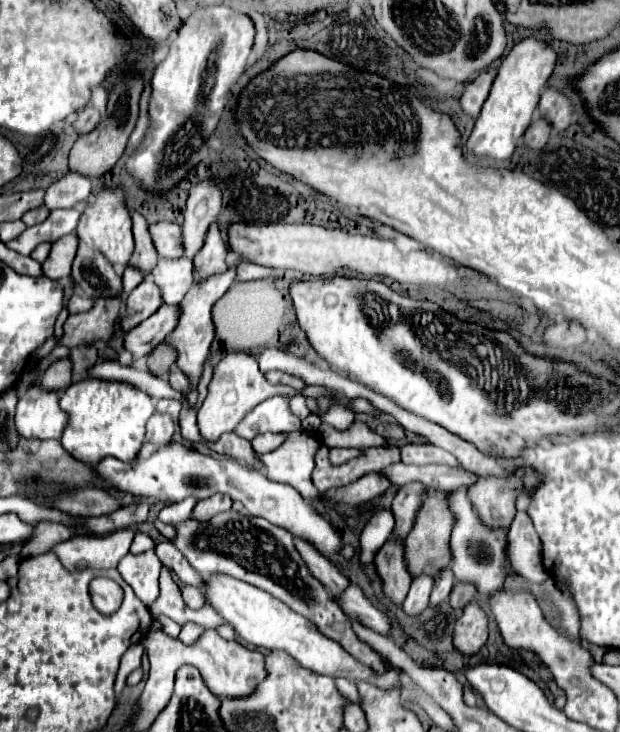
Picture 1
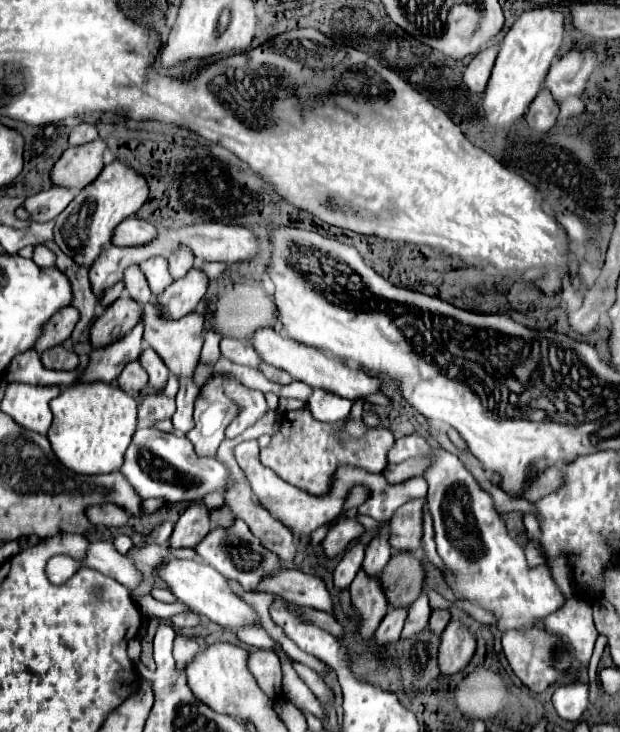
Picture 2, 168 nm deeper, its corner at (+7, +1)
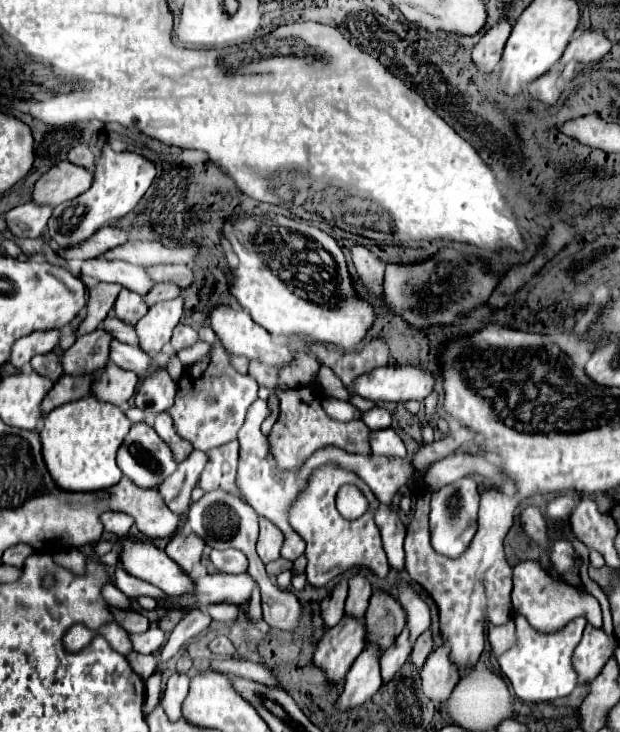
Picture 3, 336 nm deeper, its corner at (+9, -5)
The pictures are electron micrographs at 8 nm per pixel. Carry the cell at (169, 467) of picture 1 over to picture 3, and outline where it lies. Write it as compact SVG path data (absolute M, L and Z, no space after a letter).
M143 421L131 425L125 441L119 447L117 465L123 471L123 475L127 475L135 485L139 485L143 489L159 487L167 479L167 475L171 475L177 469L167 443L163 443L163 439L155 433L155 429L149 427L147 423L143 423Z

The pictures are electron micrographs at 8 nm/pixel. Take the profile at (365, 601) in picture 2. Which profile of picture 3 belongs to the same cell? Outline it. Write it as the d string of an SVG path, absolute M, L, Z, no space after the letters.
M343 617L337 627L327 631L315 649L313 663L327 673L327 683L341 683L351 663L365 649L365 627L363 621Z

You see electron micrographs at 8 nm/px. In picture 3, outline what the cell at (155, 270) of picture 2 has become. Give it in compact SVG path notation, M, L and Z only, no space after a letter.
M87 259L83 261L81 273L87 277L93 277L97 281L105 283L119 283L139 295L147 295L147 291L155 285L149 275L145 273L143 267L131 265L127 261L117 261L117 259Z

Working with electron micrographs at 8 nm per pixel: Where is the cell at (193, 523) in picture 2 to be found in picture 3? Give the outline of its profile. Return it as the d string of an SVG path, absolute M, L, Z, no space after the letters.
M179 533L179 535L173 535L169 545L165 547L165 553L179 565L183 567L183 571L191 573L193 565L201 561L201 553L203 553L203 539L197 537L195 533Z

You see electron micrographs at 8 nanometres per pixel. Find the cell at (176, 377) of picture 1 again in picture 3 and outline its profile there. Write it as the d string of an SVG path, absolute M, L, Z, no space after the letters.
M111 341L111 361L121 369L137 373L139 377L143 377L151 365L151 357L147 353L143 353L135 345L127 345L121 341Z

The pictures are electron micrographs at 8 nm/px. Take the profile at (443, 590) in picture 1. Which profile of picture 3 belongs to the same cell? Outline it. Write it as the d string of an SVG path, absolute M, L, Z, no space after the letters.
M405 629L395 639L395 643L383 653L383 663L381 663L381 667L383 667L383 683L389 683L395 677L395 673L403 667L403 663L409 659L411 643L407 641L407 637L409 637L409 633Z

